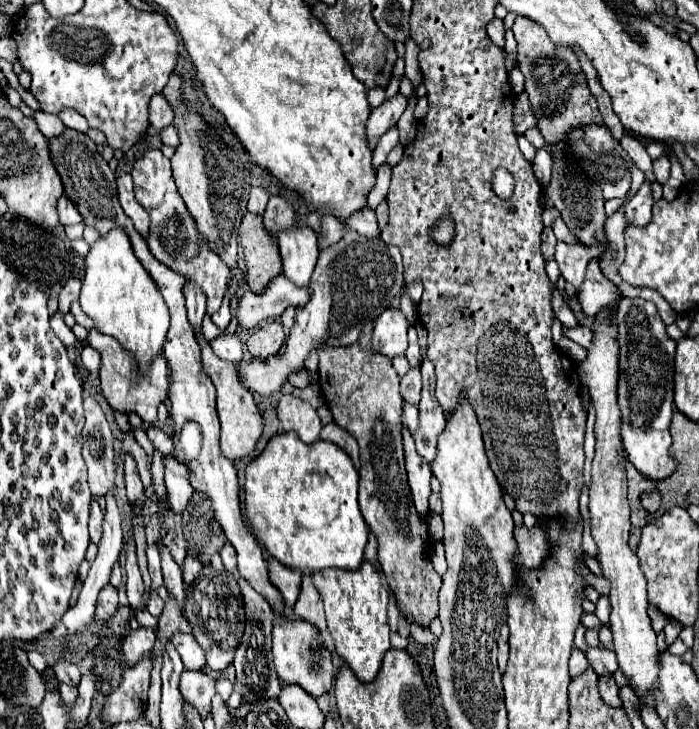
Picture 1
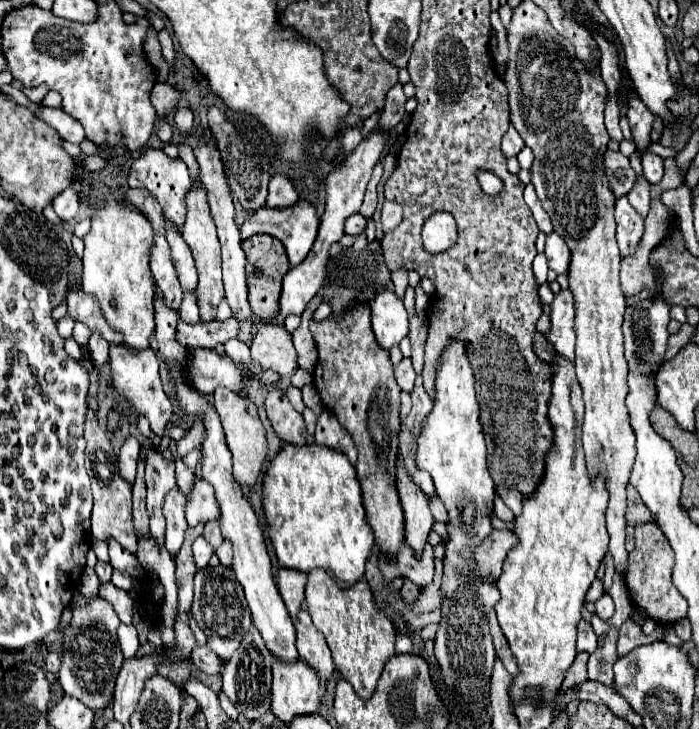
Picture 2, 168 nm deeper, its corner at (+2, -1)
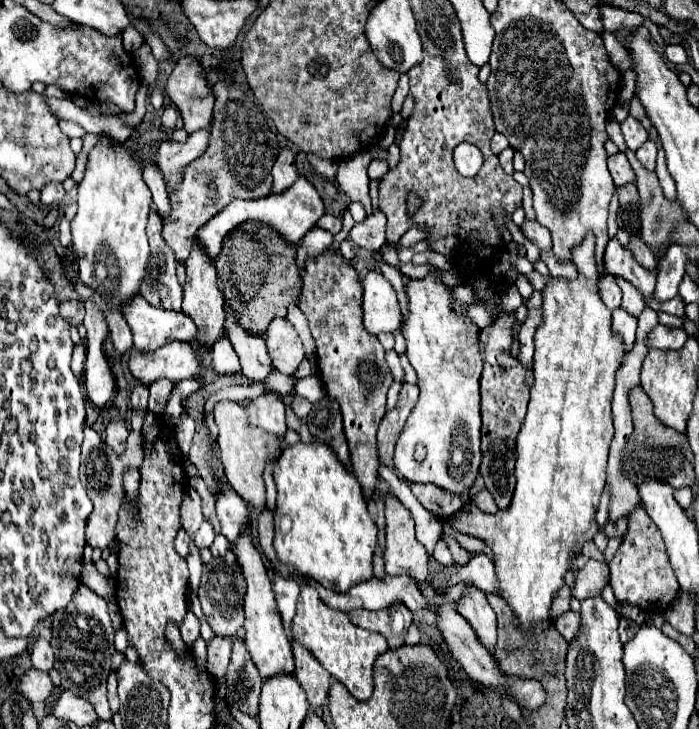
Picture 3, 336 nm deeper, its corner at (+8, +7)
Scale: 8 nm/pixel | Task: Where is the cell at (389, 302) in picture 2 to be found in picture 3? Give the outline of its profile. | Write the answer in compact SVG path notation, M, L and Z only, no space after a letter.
M367 272L363 284L363 324L373 336L401 328L401 310L393 286L379 272Z

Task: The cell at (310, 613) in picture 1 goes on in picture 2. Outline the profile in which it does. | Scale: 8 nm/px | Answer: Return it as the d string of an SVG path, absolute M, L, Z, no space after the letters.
M301 608L295 620L295 630L297 630L297 650L299 658L303 658L309 666L313 666L319 672L321 680L329 680L333 674L333 658L329 652L329 646L325 644L325 636L317 632L317 626L309 618L309 612Z

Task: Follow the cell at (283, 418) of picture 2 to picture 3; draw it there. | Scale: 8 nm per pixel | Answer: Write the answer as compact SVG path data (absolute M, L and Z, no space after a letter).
M263 394L255 400L251 400L251 406L247 408L247 420L249 420L249 424L263 428L277 436L283 436L287 430L285 406L275 394Z

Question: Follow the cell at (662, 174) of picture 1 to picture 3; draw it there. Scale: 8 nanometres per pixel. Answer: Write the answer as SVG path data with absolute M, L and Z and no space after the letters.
M647 140L639 150L637 150L637 158L639 162L647 168L647 170L655 170L655 160L657 160L657 146L653 140Z

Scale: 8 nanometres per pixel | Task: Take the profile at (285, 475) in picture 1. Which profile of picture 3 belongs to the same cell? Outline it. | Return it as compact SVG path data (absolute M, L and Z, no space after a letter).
M323 442L285 446L275 462L273 478L277 484L277 510L275 510L275 552L279 560L293 566L301 574L313 576L333 592L347 592L359 582L373 576L373 554L377 548L377 526L367 512L365 498L357 478L343 468L335 452Z

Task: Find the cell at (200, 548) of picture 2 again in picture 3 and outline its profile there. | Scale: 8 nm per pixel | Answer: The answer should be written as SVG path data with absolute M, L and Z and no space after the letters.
M203 522L201 528L197 530L195 534L195 546L197 548L209 548L213 544L213 538L215 538L215 532L213 532L213 526L209 522Z

